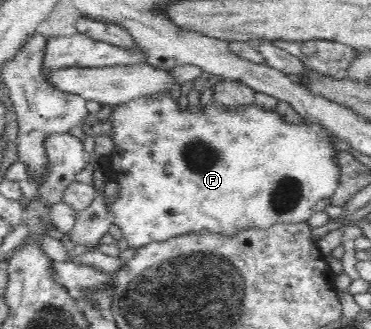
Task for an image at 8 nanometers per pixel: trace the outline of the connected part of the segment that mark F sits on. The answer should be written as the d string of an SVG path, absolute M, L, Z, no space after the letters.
M163 87L154 93L141 93L131 97L121 104L111 105L109 110L109 122L111 122L111 138L114 144L113 152L107 156L99 157L97 164L99 169L107 177L108 182L117 184L117 192L113 200L105 196L106 211L113 222L123 231L123 237L127 239L130 247L135 249L143 248L151 243L169 240L173 236L189 234L189 232L199 232L199 230L212 230L221 234L233 234L241 228L247 226L273 226L281 222L303 222L309 220L317 212L324 211L332 205L337 190L342 184L342 152L337 150L337 135L325 125L314 123L313 121L287 122L285 116L274 108L263 108L261 105L239 105L229 107L225 103L201 104L191 106L184 99L177 99L171 94L171 87Z

